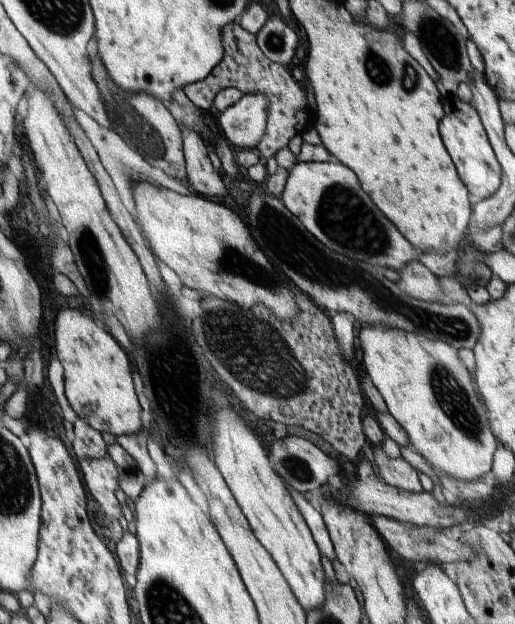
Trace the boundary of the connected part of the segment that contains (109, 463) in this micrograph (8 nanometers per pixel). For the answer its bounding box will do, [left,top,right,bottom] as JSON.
[79,457,121,519]

